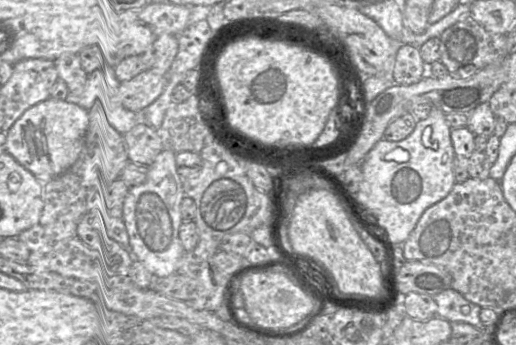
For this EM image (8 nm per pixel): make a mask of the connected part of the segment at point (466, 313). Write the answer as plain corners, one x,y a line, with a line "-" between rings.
453,289
444,290
433,296
437,305
437,315
451,322
471,324
481,328
481,307
465,299

